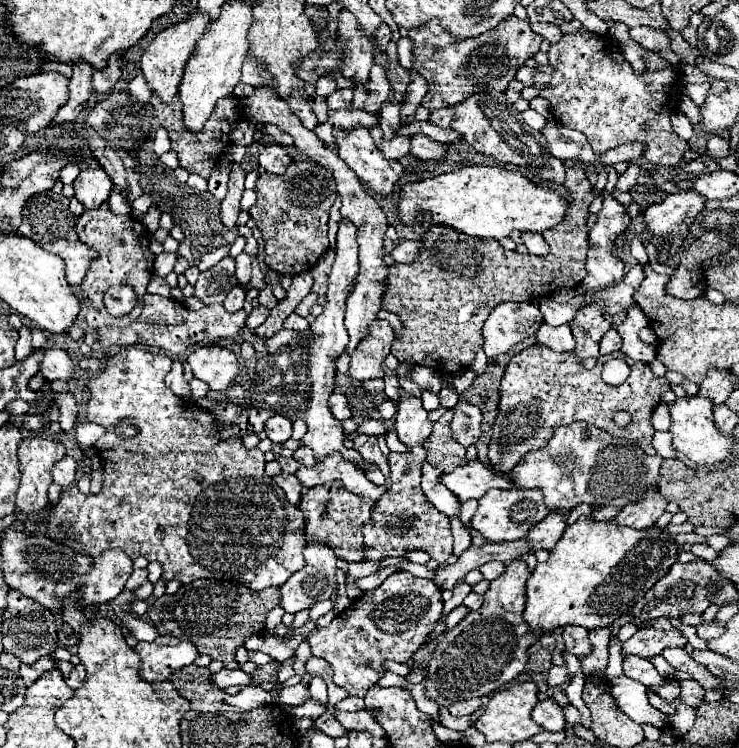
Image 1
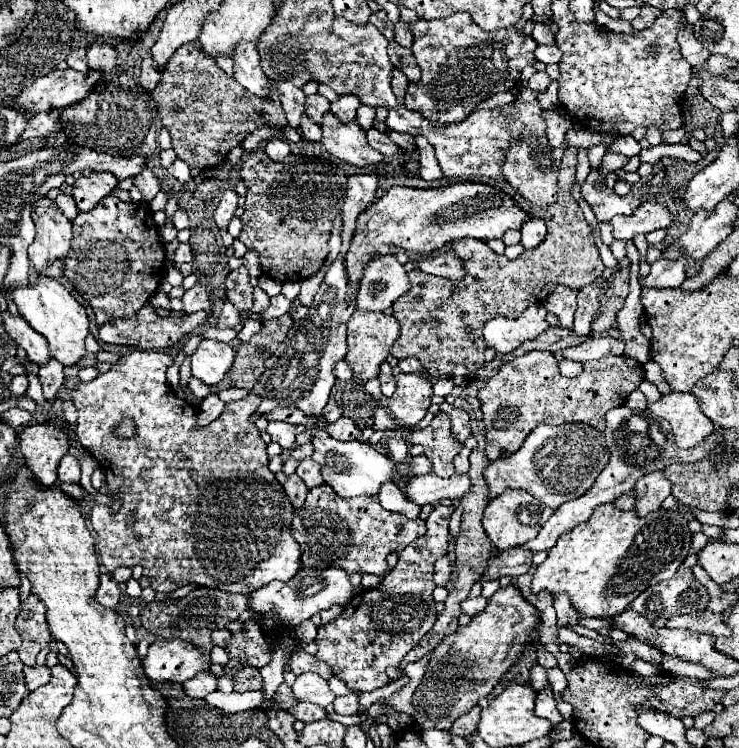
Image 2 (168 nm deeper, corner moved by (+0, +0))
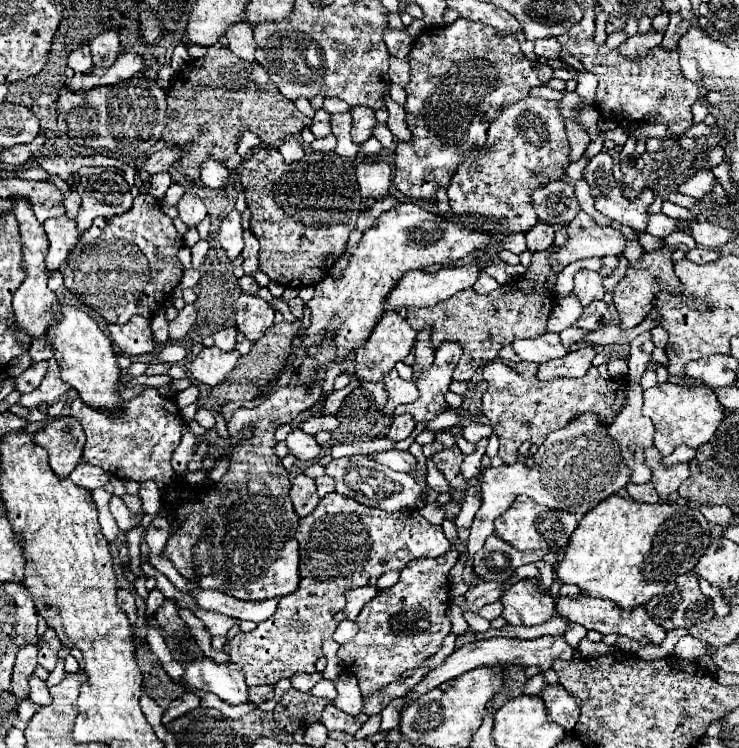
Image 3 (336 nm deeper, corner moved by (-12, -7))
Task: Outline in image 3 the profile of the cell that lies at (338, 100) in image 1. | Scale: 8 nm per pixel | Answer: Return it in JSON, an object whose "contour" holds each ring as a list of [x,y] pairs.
{"contour":[[[356,106],[352,108],[352,140],[356,140],[358,144],[362,144],[364,140],[368,140],[368,136],[372,136],[372,130],[374,126],[378,124],[376,118],[374,118],[374,110],[370,108],[364,108],[364,106]]]}

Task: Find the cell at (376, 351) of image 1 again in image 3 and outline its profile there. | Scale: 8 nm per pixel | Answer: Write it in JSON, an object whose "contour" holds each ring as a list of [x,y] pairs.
{"contour":[[[386,310],[380,320],[376,322],[370,338],[366,340],[364,346],[360,346],[356,350],[356,358],[354,358],[354,374],[360,382],[380,382],[384,378],[384,374],[388,374],[396,362],[402,362],[410,350],[414,348],[416,342],[416,330],[412,330],[406,320],[402,320],[398,316],[398,312]]]}

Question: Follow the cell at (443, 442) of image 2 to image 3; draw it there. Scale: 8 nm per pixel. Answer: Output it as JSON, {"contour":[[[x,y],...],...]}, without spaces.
{"contour":[[[456,444],[450,446],[450,448],[444,448],[444,450],[440,450],[440,452],[436,452],[432,456],[436,468],[444,474],[444,478],[448,480],[448,484],[452,488],[456,488],[456,490],[464,488],[464,482],[466,482],[464,476],[462,476],[462,472],[460,472],[462,458],[464,458],[464,454],[462,454],[462,450]]]}

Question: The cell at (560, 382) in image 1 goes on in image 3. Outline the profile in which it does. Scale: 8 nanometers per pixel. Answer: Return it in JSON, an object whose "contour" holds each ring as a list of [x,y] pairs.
{"contour":[[[494,360],[484,366],[484,380],[488,382],[488,390],[482,398],[482,414],[492,422],[492,428],[498,434],[498,456],[504,460],[504,464],[518,462],[518,448],[524,442],[540,446],[548,432],[568,426],[574,418],[584,412],[592,412],[602,426],[610,426],[628,402],[626,376],[604,380],[598,376],[598,370],[594,366],[582,378],[540,380],[536,376],[522,378],[504,362]]]}

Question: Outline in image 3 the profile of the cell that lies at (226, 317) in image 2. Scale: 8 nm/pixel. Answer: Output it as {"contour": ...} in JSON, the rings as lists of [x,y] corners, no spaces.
{"contour":[[[230,326],[230,328],[224,328],[220,332],[214,334],[214,344],[220,348],[220,350],[234,350],[234,344],[236,344],[236,334],[238,334],[238,328],[236,326]]]}

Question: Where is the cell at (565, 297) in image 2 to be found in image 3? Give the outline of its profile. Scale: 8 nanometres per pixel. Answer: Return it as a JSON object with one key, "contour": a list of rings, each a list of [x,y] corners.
{"contour":[[[580,270],[574,276],[574,296],[580,300],[580,304],[586,308],[594,300],[602,300],[604,296],[604,276],[590,270]]]}

